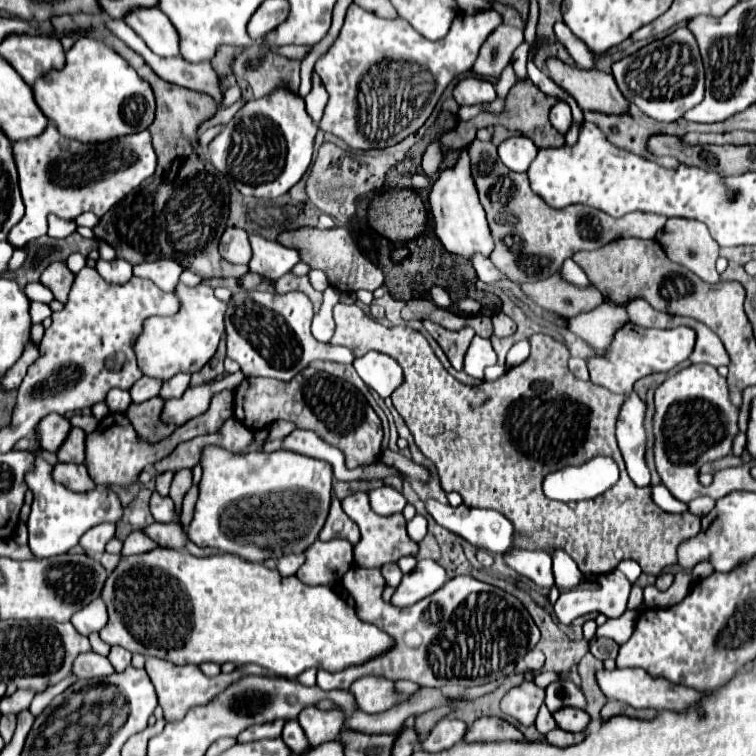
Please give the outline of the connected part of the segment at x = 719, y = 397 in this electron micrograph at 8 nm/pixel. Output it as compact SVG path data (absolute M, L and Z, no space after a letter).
M691 364L683 370L679 370L675 376L669 376L657 390L655 390L655 466L663 480L663 484L669 488L669 492L681 500L691 502L697 496L705 494L705 488L699 484L699 468L705 462L719 460L727 454L731 454L733 438L739 434L737 426L739 410L729 400L729 388L727 380L719 376L715 366L709 364Z

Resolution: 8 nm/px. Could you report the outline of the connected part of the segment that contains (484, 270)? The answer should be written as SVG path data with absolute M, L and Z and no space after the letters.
M477 256L473 260L473 266L477 270L479 280L483 280L485 284L497 284L497 282L505 280L505 274L499 274L499 270L493 266L493 262L487 260L485 256Z

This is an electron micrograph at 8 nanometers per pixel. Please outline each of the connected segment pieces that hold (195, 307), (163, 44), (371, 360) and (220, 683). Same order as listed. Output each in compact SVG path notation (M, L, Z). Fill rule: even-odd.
M199 284L195 288L177 286L177 296L181 298L181 310L175 316L153 316L145 320L143 334L137 338L135 354L139 368L145 376L169 380L179 372L199 372L209 358L215 354L221 336L225 334L225 310L227 306L215 298L213 288L209 284Z
M133 10L125 22L135 30L137 36L161 58L179 56L179 34L169 18L159 10Z
M367 352L353 362L361 380L373 388L381 398L389 398L397 386L403 382L403 372L399 364L381 352Z
M147 658L145 662L145 670L157 690L157 698L159 698L159 706L165 712L167 722L183 718L183 714L191 708L191 706L199 706L199 704L207 704L211 698L215 698L219 692L223 692L229 684L231 678L227 674L219 674L215 678L207 678L199 666L187 664L187 666L175 666L171 662L159 660L159 658Z

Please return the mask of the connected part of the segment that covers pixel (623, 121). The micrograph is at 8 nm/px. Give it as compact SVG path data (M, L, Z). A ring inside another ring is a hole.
M631 106L623 116L607 116L601 112L583 112L583 116L585 120L597 124L613 144L631 150L647 160L653 160L651 156L655 154L649 154L649 150L645 148L645 138L651 138L653 134L665 134L669 132L667 128L671 128L641 114L637 106Z

